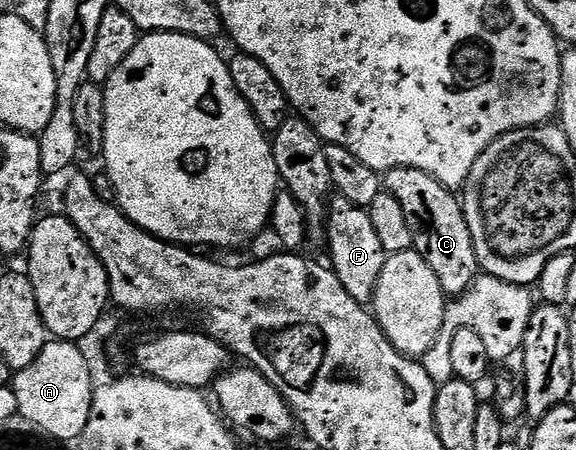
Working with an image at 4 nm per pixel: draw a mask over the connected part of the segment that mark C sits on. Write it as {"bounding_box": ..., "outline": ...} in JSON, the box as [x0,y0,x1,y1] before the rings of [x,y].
{"bounding_box":[385,167,481,296],"outline":[[[408,167],[386,172],[385,187],[400,202],[412,231],[414,250],[419,252],[429,269],[437,273],[444,296],[465,294],[481,268],[475,252],[476,236],[471,235],[462,205],[451,196],[454,195],[452,188],[442,187],[432,175]]]}

